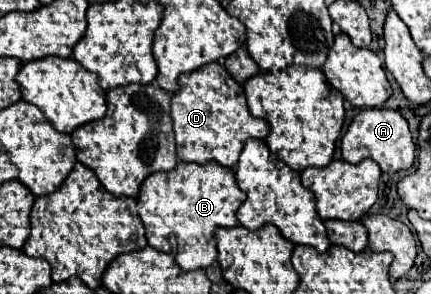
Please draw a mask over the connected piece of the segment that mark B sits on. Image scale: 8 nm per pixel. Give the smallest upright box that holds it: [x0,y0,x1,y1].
[138,163,244,269]

